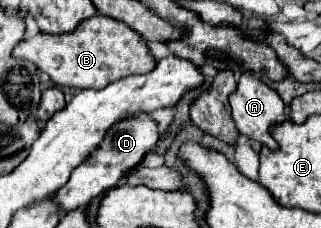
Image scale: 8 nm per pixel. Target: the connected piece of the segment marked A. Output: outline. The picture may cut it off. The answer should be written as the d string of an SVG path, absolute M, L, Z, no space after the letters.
M243 73L239 79L239 85L237 85L237 91L229 97L229 103L231 103L231 111L233 111L233 121L241 135L245 135L253 141L259 141L261 145L265 145L269 149L277 149L277 141L271 135L271 127L285 121L285 103L281 101L277 91L267 87L255 75Z

